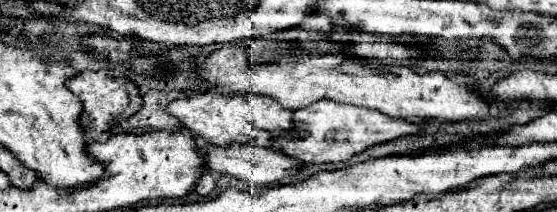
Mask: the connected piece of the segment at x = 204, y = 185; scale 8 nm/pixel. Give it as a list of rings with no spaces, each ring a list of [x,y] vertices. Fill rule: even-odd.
[[[204,170],[204,176],[200,176],[200,180],[198,180],[198,184],[196,184],[196,192],[198,192],[200,196],[208,196],[208,194],[212,192],[214,184],[216,184],[214,174],[208,172],[208,170]]]

